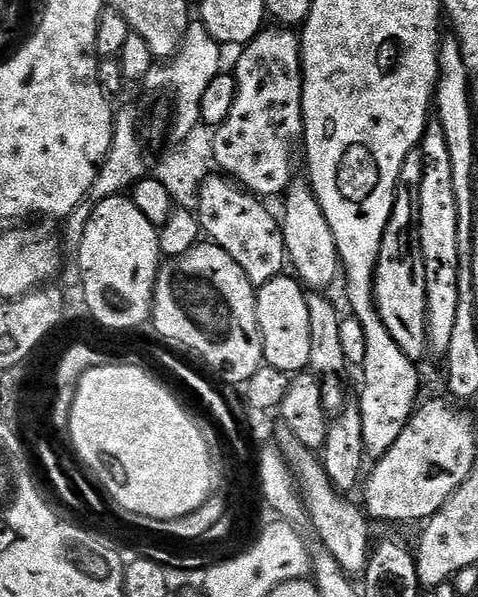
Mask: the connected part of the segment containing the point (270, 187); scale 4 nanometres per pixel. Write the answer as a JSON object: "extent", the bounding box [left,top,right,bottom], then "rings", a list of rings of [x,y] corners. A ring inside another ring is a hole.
{"extent":[212,28,304,200],"rings":[[[265,28],[260,35],[239,51],[234,77],[236,95],[230,107],[230,116],[221,126],[215,127],[213,136],[212,161],[220,165],[229,179],[235,180],[243,189],[269,200],[277,194],[283,195],[294,181],[292,157],[298,154],[304,136],[304,113],[300,107],[300,92],[304,79],[300,72],[300,39],[292,28]]]}

